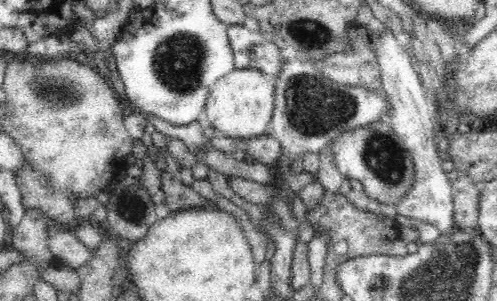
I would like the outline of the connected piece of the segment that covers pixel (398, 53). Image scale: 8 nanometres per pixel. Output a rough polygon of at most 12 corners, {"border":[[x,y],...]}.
{"border":[[402,37],[374,38],[395,133],[412,155],[398,215],[456,229],[434,110]]}

